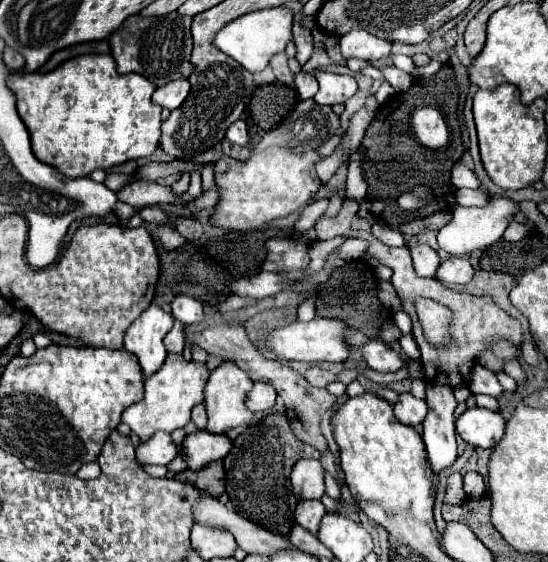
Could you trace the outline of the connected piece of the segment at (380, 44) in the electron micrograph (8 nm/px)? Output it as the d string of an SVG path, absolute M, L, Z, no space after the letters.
M351 30L339 38L339 48L345 60L359 58L365 62L379 62L391 54L391 42L371 36L365 30Z

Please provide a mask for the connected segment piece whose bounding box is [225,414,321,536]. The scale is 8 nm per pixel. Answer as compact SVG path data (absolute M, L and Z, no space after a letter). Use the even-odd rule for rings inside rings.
M269 414L263 420L251 424L235 438L233 448L225 458L227 494L235 512L271 532L289 536L291 528L295 526L295 508L299 504L293 494L289 474L295 462L301 458L321 458L321 452L295 438L283 414Z

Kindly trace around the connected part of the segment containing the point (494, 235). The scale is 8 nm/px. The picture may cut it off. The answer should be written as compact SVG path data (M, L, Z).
M491 198L491 202L483 208L455 206L451 222L437 232L439 248L443 248L451 256L465 256L473 250L483 250L503 236L503 232L507 230L517 212L521 212L521 204L509 198Z

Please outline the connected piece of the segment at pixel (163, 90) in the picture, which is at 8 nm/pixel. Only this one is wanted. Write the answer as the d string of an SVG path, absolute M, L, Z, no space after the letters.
M175 80L175 82L169 82L169 84L155 90L153 102L159 104L161 108L175 110L177 106L183 104L183 100L189 96L189 92L191 92L189 80Z

